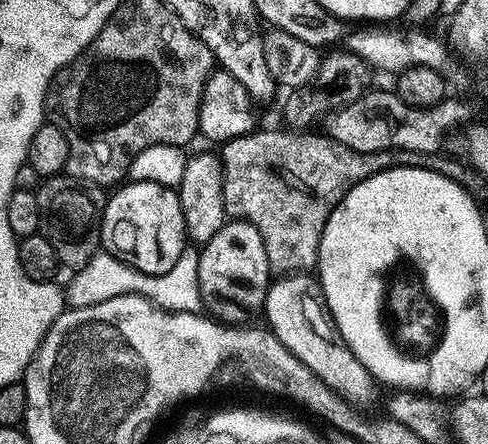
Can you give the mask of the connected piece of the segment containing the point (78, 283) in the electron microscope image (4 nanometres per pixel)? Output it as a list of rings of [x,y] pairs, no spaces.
[[[188,247],[181,251],[181,259],[173,263],[169,271],[161,275],[149,275],[125,264],[113,254],[100,251],[93,255],[81,268],[70,274],[65,284],[65,301],[72,309],[93,307],[93,303],[105,303],[105,299],[124,297],[130,293],[145,297],[160,309],[170,309],[173,313],[199,313],[199,254],[200,250]]]

